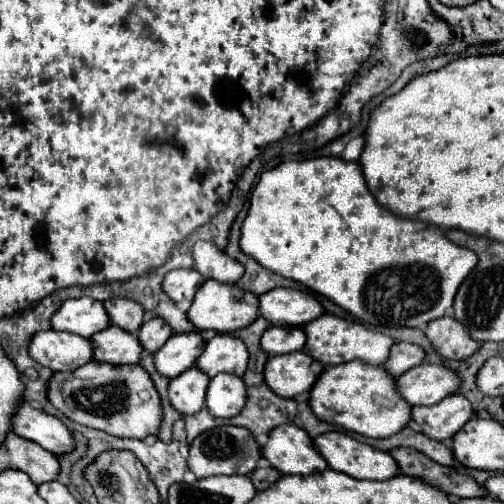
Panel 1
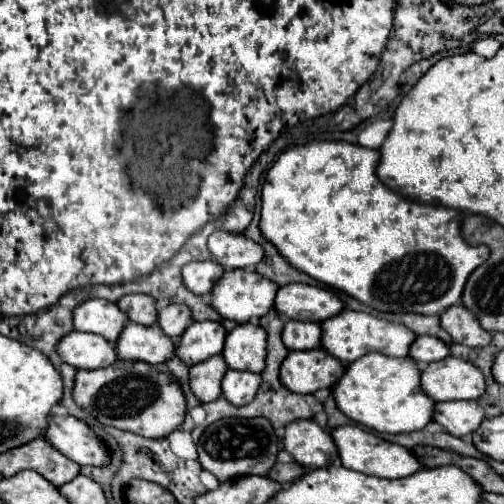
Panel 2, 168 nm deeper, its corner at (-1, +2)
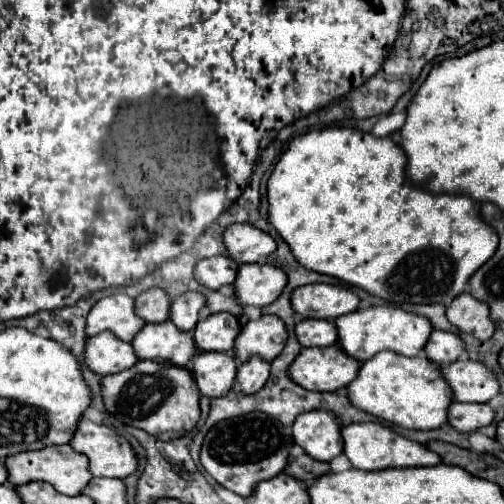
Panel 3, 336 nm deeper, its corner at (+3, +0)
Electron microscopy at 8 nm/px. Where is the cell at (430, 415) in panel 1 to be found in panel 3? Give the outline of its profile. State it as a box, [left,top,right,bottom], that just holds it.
[448,402,494,434]

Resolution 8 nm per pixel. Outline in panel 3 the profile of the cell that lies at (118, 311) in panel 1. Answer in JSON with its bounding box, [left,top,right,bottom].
[134,288,170,322]

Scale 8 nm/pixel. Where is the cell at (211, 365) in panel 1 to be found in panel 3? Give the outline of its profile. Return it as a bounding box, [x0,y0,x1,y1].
[234,316,286,364]

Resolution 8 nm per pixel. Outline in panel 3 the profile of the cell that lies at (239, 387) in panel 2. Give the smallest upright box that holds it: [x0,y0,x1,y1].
[236,358,270,394]

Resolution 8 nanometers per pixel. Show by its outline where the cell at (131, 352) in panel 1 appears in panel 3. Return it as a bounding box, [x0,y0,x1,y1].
[132,322,196,368]

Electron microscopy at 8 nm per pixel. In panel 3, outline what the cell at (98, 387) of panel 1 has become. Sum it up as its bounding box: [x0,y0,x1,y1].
[100,360,200,440]

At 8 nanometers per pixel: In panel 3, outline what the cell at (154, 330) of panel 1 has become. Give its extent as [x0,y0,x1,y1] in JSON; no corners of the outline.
[170,292,204,332]

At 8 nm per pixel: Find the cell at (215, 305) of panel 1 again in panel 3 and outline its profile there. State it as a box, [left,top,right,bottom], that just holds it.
[234,264,286,308]

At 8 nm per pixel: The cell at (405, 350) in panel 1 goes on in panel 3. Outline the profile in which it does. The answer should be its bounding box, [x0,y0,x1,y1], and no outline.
[424,330,464,366]

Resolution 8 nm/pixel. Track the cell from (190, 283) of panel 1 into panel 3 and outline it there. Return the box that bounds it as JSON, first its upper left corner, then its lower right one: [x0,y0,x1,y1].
[194,254,238,290]

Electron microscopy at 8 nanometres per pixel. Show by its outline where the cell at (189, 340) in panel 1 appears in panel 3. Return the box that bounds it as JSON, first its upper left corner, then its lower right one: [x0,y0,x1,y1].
[192,314,240,352]

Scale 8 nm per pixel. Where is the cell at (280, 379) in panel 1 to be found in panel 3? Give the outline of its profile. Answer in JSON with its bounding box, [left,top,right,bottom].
[288,346,358,392]

